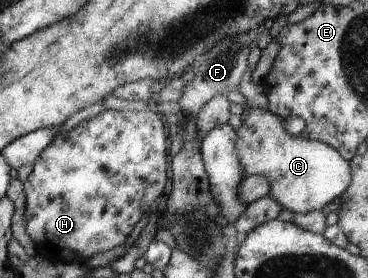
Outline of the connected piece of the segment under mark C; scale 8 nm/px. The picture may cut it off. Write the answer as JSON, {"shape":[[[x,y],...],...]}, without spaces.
{"shape":[[[249,108],[248,110],[245,109],[242,113],[242,120],[243,123],[239,129],[237,129],[237,151],[239,151],[239,159],[241,165],[244,167],[245,175],[246,176],[263,176],[268,182],[271,184],[271,190],[269,190],[269,193],[267,196],[269,196],[271,199],[274,199],[277,201],[277,203],[281,204],[281,209],[289,209],[289,211],[292,211],[295,214],[304,214],[307,212],[312,212],[315,210],[322,210],[325,205],[327,205],[329,202],[333,201],[335,197],[340,197],[340,195],[349,187],[349,184],[352,180],[352,171],[349,161],[346,159],[343,159],[341,157],[341,154],[336,150],[333,149],[330,145],[327,145],[326,143],[317,141],[317,140],[308,140],[305,136],[300,135],[293,135],[292,133],[289,133],[284,126],[284,118],[282,118],[280,115],[274,114],[272,111],[269,111],[268,109],[263,108]]]}

